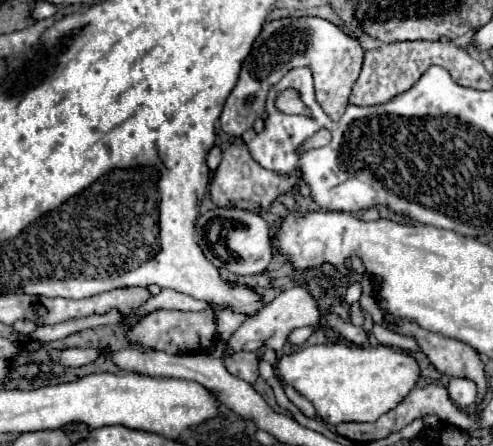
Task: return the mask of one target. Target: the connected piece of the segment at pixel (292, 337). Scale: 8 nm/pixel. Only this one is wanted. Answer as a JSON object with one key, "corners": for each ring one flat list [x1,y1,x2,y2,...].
{"corners":[[314,325,310,327,302,327,293,330,288,336,288,341,295,345,302,345,316,330,319,330,322,325]]}

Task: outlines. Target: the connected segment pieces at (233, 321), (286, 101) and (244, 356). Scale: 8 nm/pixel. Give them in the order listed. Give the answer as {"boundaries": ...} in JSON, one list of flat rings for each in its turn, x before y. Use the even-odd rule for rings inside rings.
{"boundaries":[[[216,307,216,339,228,341,230,335,246,321,246,315,236,315,226,307]],[[288,89,280,93,275,104,285,114,300,114,300,98,294,89]],[[240,351,236,355,228,355,228,357,224,357,224,365,234,377,238,377,246,383,254,383,258,377,258,359,254,353]]]}

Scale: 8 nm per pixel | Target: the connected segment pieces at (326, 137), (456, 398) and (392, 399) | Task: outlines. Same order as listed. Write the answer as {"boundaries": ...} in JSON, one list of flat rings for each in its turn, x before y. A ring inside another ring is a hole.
{"boundaries":[[[320,129,320,131,316,131,316,133,308,139,308,147,322,147,322,145,328,145,330,139,332,139,330,131,328,131,328,129]],[[450,379,448,393,450,393,450,399,452,399,452,403,456,407,466,409,466,407,474,405,474,399,476,399,476,383,472,383,470,379]],[[346,343,314,345,290,355,278,357,274,365,274,377,290,383,300,395,304,395,330,425,348,421,376,421,384,411,390,411,416,387,418,363,392,347,352,347]]]}

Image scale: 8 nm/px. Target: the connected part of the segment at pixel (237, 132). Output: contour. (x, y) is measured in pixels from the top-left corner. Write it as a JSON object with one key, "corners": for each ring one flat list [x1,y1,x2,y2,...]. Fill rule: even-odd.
{"corners":[[302,17,268,21,242,65,242,73,234,91,226,99,220,115,220,127,232,137,240,137,244,131,252,129,256,115,264,117,264,99,268,95,268,89,296,67,308,67,312,71,318,103,332,119,338,119,348,105,352,85,362,69,362,59,364,49,360,47,360,43,342,33,334,23,326,19]]}

